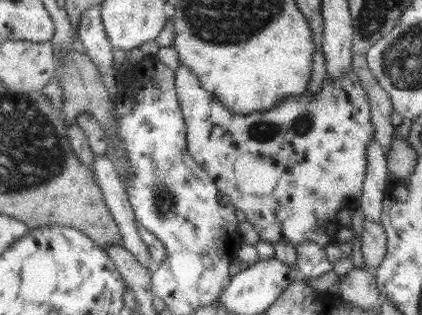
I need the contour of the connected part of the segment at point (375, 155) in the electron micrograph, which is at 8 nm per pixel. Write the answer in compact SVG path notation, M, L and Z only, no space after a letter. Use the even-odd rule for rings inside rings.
M375 138L366 143L365 161L362 192L356 207L361 209L365 218L378 223L389 173L386 157Z

